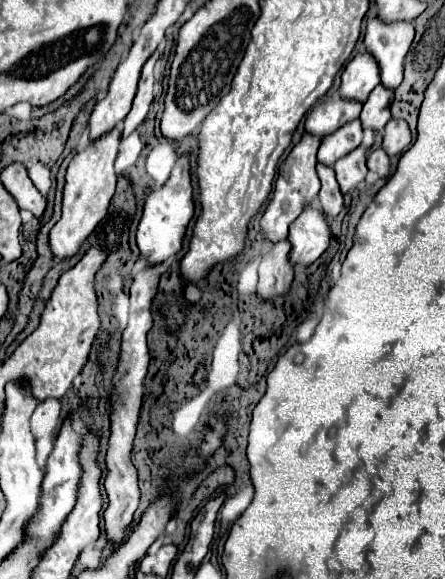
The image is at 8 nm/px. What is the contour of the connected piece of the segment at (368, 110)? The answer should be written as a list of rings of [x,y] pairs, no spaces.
[[[377,86],[369,100],[363,104],[363,112],[361,112],[361,126],[363,128],[371,128],[375,132],[383,130],[383,126],[387,124],[387,120],[391,118],[389,106],[393,102],[393,92],[389,92],[383,86]]]

